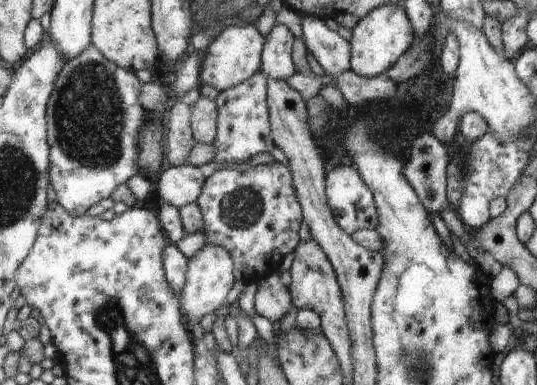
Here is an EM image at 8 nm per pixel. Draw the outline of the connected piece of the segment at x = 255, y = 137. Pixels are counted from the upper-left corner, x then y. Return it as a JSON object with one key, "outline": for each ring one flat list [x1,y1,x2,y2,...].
{"outline":[[255,72,252,78,219,92,214,100,217,104,217,138,212,146,216,148,212,165,214,169,234,169,237,164,250,162,256,155,270,153,275,145,272,137,268,101,269,77,263,72]]}

